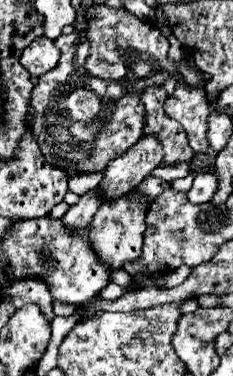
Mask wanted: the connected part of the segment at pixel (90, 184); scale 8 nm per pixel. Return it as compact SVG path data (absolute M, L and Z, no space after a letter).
M81 173L81 175L73 175L73 177L69 177L69 191L81 195L83 191L95 189L101 179L103 179L103 173Z

